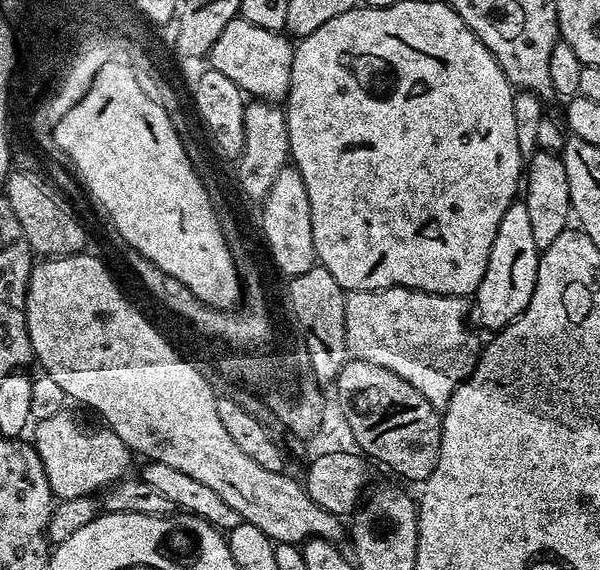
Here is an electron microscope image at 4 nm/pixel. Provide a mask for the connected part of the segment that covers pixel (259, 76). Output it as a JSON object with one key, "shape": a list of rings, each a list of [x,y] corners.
{"shape":[[[238,16],[229,21],[227,28],[223,28],[219,40],[215,40],[208,52],[207,62],[212,69],[223,72],[223,76],[227,76],[227,80],[231,80],[246,95],[277,104],[289,93],[294,49],[294,43],[284,33],[255,28],[255,24]]]}

